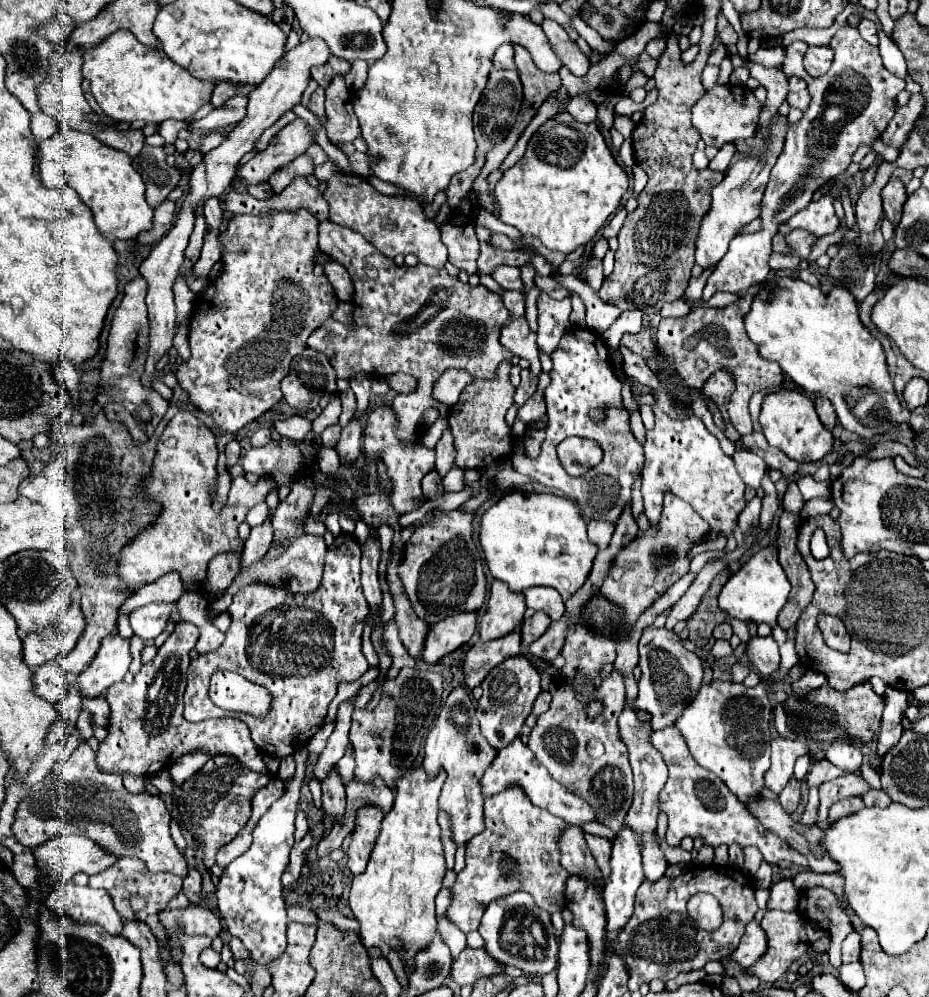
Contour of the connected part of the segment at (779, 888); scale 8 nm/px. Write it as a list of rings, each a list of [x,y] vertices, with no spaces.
[[[778,880],[776,884],[772,884],[770,888],[770,898],[768,898],[768,908],[774,910],[796,910],[796,904],[798,904],[798,896],[800,892],[794,888],[792,880]]]

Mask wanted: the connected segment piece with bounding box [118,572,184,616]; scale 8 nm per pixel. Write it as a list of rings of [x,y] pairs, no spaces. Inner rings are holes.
[[[170,572],[166,576],[162,576],[160,580],[156,580],[156,584],[144,586],[140,588],[134,596],[130,596],[130,600],[126,600],[120,608],[120,616],[128,616],[132,610],[146,606],[150,602],[178,602],[178,598],[182,596],[182,580],[176,572]]]

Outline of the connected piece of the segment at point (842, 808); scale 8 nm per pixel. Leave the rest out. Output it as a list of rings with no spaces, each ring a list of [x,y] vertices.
[[[850,796],[850,798],[844,798],[844,800],[838,800],[836,804],[832,804],[830,808],[830,814],[828,814],[828,820],[824,824],[830,824],[830,820],[838,820],[838,816],[848,816],[848,814],[854,814],[858,810],[864,808],[864,800],[862,796]]]

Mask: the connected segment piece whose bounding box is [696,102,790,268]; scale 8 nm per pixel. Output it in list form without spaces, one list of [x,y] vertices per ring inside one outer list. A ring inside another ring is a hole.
[[[784,102],[778,112],[780,112],[778,118],[774,118],[770,124],[764,154],[754,154],[754,156],[748,156],[748,158],[732,164],[728,168],[724,180],[712,190],[712,206],[710,206],[708,214],[704,216],[698,238],[696,238],[696,264],[700,264],[702,268],[712,268],[714,264],[718,264],[718,260],[722,260],[722,256],[728,252],[730,240],[734,236],[738,236],[746,224],[750,224],[752,220],[756,220],[760,216],[760,202],[762,202],[764,188],[768,184],[770,170],[776,164],[776,158],[780,156],[780,152],[784,148],[784,134],[788,130],[786,116],[790,112],[790,106]]]

